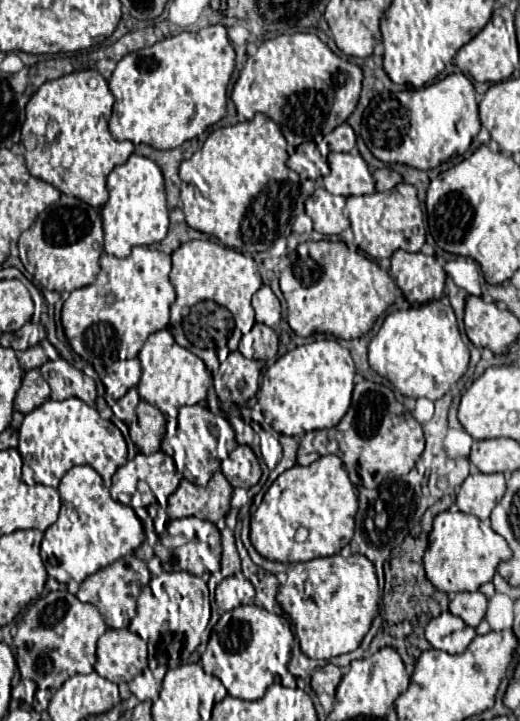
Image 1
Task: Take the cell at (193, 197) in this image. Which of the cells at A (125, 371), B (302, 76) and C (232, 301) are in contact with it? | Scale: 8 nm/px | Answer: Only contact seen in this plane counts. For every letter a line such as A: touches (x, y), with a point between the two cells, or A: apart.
A: apart
B: touches (274, 122)
C: touches (229, 246)

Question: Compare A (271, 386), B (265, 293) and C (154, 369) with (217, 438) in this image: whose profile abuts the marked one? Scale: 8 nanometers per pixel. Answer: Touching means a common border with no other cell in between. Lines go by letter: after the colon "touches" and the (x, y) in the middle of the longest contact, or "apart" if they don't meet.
A: apart
B: apart
C: touches (188, 405)

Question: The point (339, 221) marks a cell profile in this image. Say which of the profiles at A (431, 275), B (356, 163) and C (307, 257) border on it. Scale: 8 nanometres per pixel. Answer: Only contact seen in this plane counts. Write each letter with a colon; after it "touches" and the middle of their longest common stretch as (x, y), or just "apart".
A: apart
B: touches (331, 192)
C: touches (340, 233)

